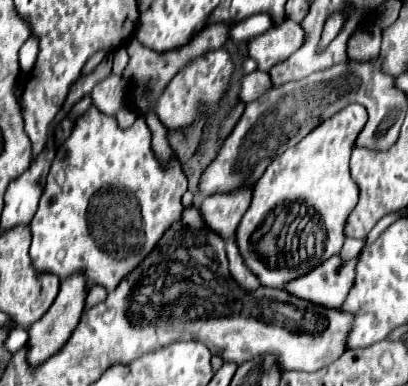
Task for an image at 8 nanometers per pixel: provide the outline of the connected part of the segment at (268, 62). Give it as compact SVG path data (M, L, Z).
M285 20L273 26L261 36L249 40L249 56L255 60L257 68L264 72L287 59L305 42L305 32L299 24Z

